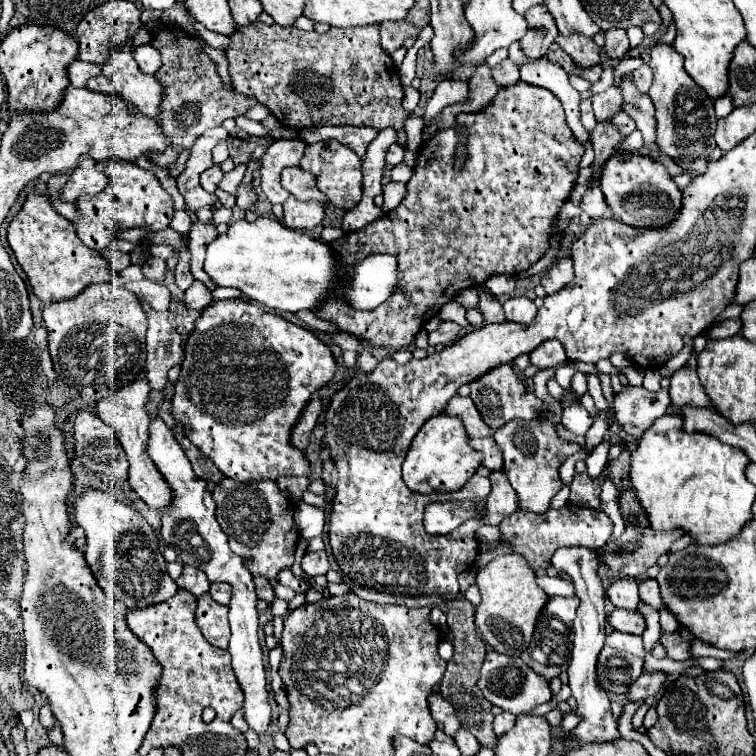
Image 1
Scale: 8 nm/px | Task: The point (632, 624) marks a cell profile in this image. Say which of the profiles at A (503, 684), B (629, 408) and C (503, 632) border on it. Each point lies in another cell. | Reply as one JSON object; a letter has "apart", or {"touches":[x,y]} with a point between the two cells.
{"A":"apart","B":"apart","C":"apart"}

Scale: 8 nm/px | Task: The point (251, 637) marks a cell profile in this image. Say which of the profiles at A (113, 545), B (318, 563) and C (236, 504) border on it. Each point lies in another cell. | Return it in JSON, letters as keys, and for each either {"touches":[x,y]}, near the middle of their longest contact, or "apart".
{"A":{"touches":[160,538]},"B":"apart","C":{"touches":[227,537]}}

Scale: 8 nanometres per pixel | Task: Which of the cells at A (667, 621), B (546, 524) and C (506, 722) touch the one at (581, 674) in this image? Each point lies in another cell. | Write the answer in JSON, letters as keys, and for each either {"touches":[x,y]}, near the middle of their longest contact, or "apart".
{"A":"apart","B":{"touches":[572,546]},"C":"apart"}

